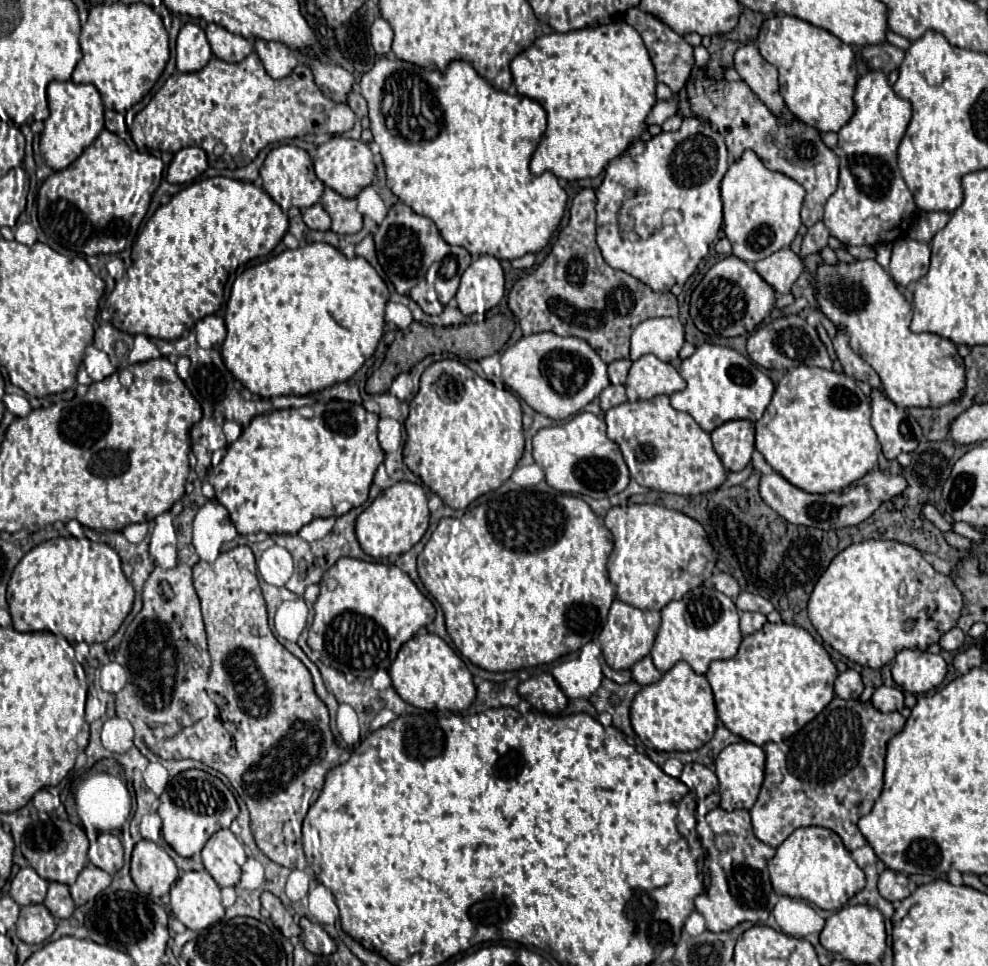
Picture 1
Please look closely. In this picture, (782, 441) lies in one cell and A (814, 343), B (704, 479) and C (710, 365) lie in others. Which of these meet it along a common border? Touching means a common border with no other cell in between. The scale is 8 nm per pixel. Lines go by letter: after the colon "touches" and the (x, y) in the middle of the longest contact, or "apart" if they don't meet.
A: touches (809, 365)
B: apart
C: touches (767, 405)

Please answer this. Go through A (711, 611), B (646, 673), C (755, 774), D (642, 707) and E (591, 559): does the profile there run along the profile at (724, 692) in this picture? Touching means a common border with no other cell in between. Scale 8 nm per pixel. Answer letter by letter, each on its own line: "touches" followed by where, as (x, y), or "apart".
A: touches (725, 659)
B: apart
C: touches (751, 742)
D: touches (712, 696)
E: apart

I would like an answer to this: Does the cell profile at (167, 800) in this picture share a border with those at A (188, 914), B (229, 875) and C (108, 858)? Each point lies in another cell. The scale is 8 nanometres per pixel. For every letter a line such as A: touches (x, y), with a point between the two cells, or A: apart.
A: touches (193, 854)
B: touches (212, 835)
C: apart

